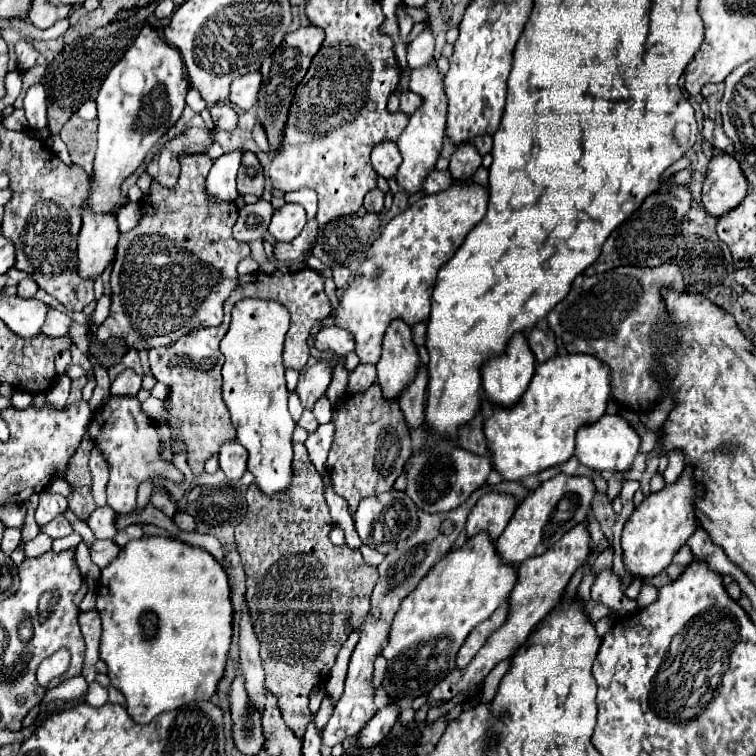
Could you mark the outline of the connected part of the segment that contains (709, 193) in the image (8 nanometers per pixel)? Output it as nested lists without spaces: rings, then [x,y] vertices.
[[[716,154],[708,164],[708,180],[702,194],[704,208],[714,216],[722,216],[728,210],[736,208],[746,194],[748,180],[736,156]]]

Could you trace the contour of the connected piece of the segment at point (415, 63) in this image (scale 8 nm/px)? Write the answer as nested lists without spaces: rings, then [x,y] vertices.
[[[428,20],[424,22],[426,30],[408,44],[408,66],[410,68],[422,68],[424,64],[430,64],[434,58],[434,38],[428,28]]]

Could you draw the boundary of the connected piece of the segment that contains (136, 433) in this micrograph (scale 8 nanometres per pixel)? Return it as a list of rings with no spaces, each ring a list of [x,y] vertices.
[[[108,396],[106,402],[94,410],[88,434],[108,462],[108,506],[114,512],[132,512],[136,508],[138,486],[152,476],[164,476],[174,484],[184,482],[184,474],[172,462],[166,462],[162,458],[158,450],[158,426],[150,416],[142,412],[140,400],[136,396]]]

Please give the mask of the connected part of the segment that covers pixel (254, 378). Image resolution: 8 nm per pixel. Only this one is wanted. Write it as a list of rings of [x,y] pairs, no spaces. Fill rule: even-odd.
[[[244,298],[232,310],[232,322],[228,334],[220,342],[220,352],[224,354],[226,362],[222,368],[222,390],[224,402],[232,414],[232,424],[238,432],[236,440],[248,450],[248,472],[254,474],[254,482],[266,496],[276,496],[288,492],[292,486],[292,432],[294,420],[288,412],[288,390],[284,380],[284,366],[282,366],[282,346],[284,336],[288,332],[290,314],[288,310],[274,302],[274,300],[258,300],[258,298]]]

